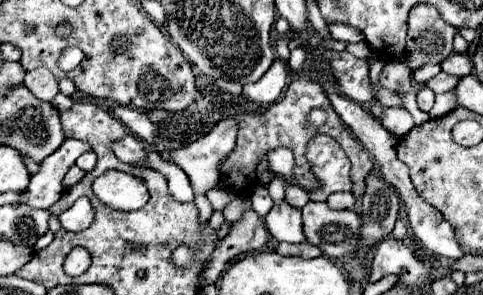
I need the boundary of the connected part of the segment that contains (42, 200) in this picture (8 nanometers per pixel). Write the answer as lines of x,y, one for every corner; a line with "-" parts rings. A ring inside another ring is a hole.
66,139
58,151
54,151
50,157
42,161
40,171
30,179
28,197
24,197
24,201
20,203
26,203
34,209
48,209
50,205
54,205
64,191
62,189
64,173
86,151
92,151
88,143
78,139

